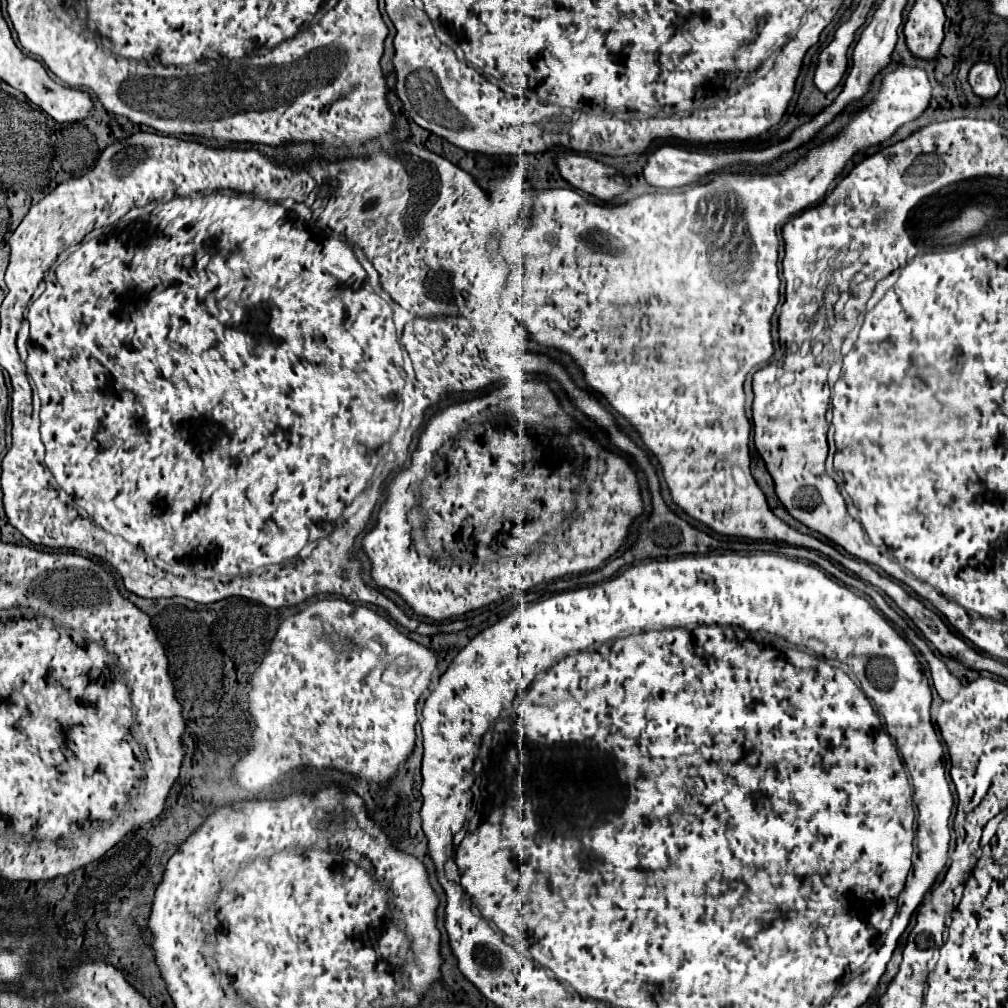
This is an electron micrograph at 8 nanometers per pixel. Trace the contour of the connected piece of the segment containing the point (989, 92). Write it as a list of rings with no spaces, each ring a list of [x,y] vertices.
[[[980,60],[972,66],[968,80],[970,80],[974,94],[978,94],[980,98],[994,98],[1000,90],[996,66],[992,62],[986,62],[986,60]]]

